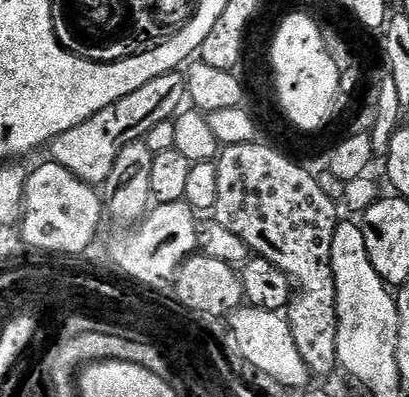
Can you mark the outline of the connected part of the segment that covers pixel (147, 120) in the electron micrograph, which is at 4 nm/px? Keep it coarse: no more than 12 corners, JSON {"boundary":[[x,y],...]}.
{"boundary":[[184,73],[164,74],[51,144],[79,180],[109,182],[122,146],[186,105]]}

